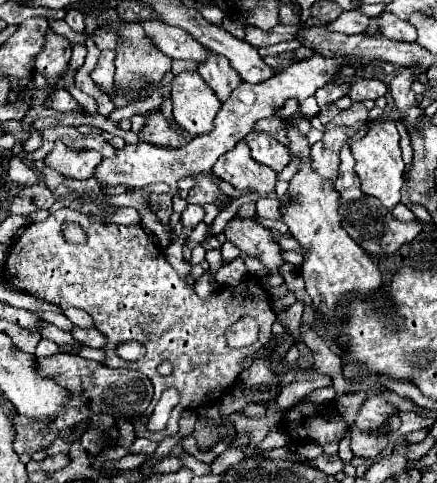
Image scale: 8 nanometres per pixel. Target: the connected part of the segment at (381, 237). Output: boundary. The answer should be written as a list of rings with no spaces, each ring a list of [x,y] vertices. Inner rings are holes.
[[[349,145],[343,147],[341,151],[341,165],[339,165],[339,175],[335,179],[335,189],[339,191],[339,215],[341,215],[341,225],[345,227],[345,231],[349,233],[349,237],[353,237],[355,241],[359,241],[359,245],[371,253],[371,255],[389,255],[395,253],[403,243],[409,243],[417,237],[417,233],[421,231],[421,223],[419,221],[411,221],[411,223],[401,223],[393,217],[393,213],[385,207],[381,207],[381,203],[377,199],[373,199],[371,195],[365,195],[359,189],[359,177],[355,173],[355,159],[349,151]]]

